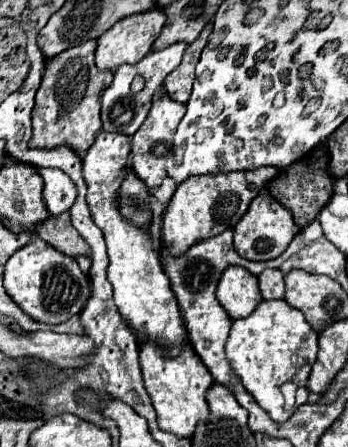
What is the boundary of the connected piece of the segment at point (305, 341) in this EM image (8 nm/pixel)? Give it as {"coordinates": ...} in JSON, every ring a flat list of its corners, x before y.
{"coordinates":[[263,301,259,307,245,319,237,319,231,325,231,333,225,345,229,363,233,371,241,377,243,387,249,395,269,413,273,421,287,421,293,411,283,409,283,395,281,385,287,381,297,381,297,403,295,407,309,401,309,391,305,387,307,377,311,373,313,363,317,361,317,331,305,321,299,309,291,309,285,301]]}

